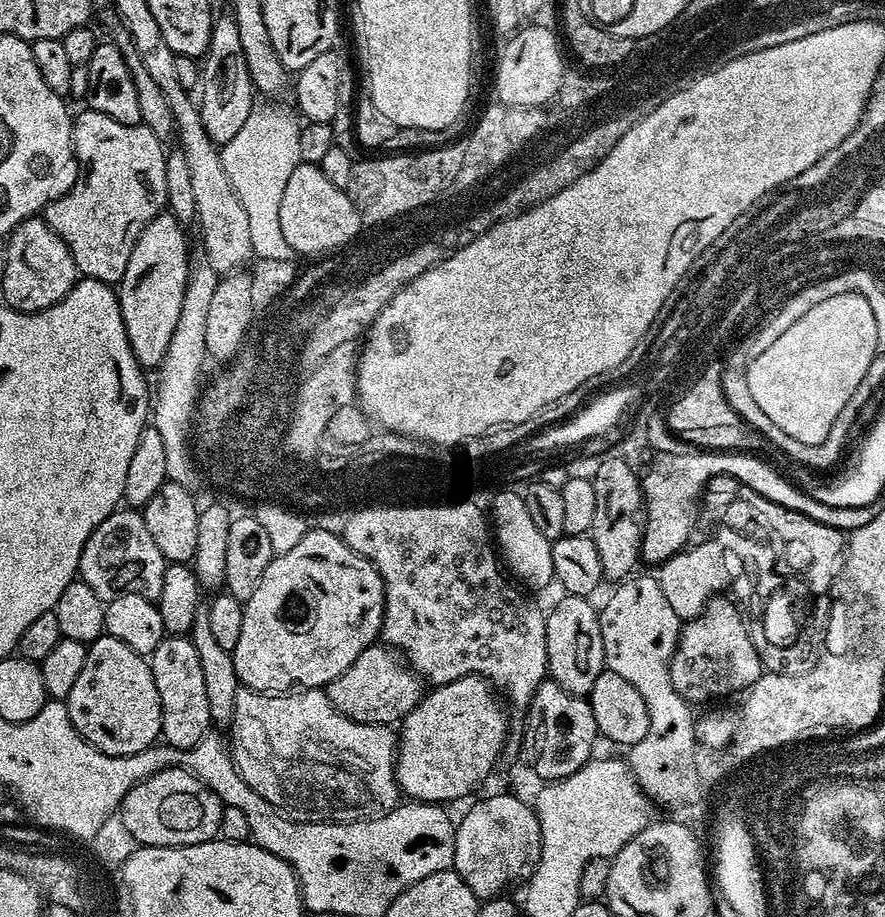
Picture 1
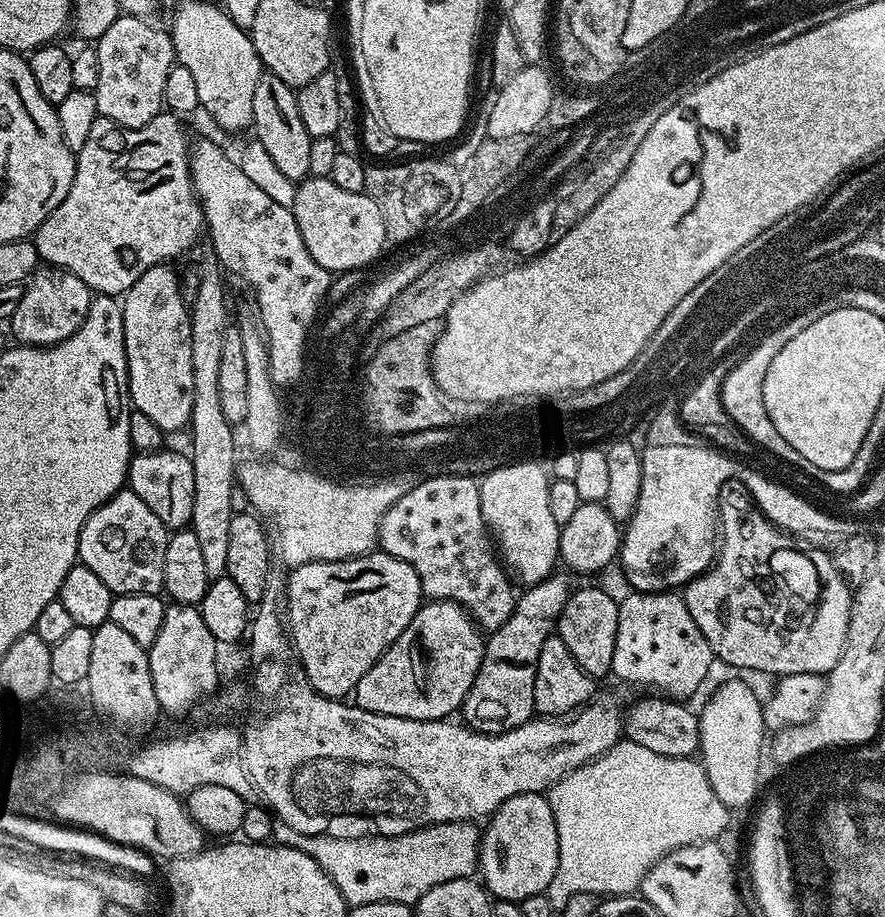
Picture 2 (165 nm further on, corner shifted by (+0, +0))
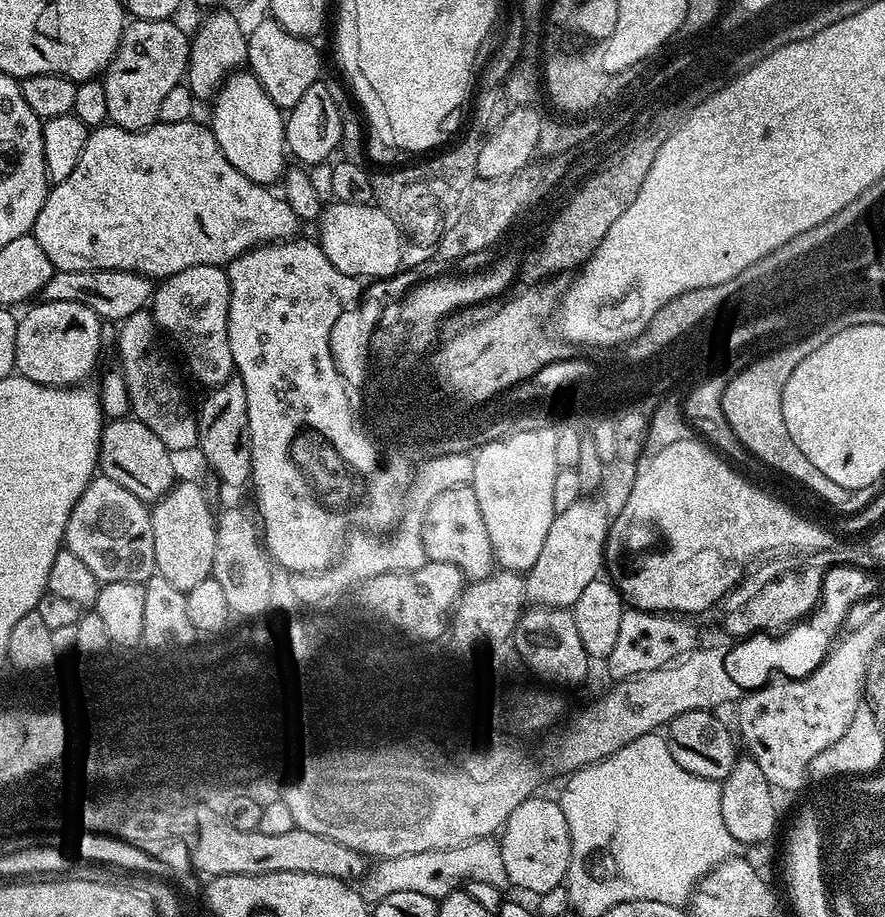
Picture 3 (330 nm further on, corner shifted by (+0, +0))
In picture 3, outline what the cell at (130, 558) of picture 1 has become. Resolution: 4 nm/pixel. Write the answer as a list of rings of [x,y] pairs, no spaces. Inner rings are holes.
[[[96,474],[78,498],[66,522],[64,544],[98,578],[101,584],[134,582],[145,584],[156,575],[154,562],[154,530],[149,505],[140,500],[126,486],[118,486],[103,474]]]

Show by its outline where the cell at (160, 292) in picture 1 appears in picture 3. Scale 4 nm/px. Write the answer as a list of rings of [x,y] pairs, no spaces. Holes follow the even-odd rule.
[[[151,311],[130,314],[130,318],[123,320],[119,328],[120,337],[116,344],[120,347],[120,369],[125,376],[131,415],[154,431],[162,444],[174,454],[193,451],[199,443],[195,415],[188,414],[172,368],[160,353],[160,344],[156,341],[158,329]]]

